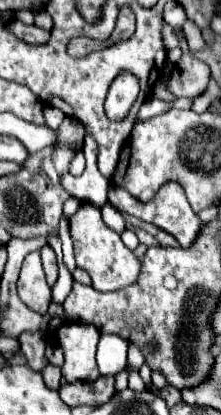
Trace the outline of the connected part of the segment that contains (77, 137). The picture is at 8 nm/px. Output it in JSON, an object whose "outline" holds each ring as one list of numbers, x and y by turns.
{"outline":[[65,118,61,128,57,130,55,146,75,150,75,146,83,144,83,136,85,136,85,126,81,126,81,122,75,118]]}

